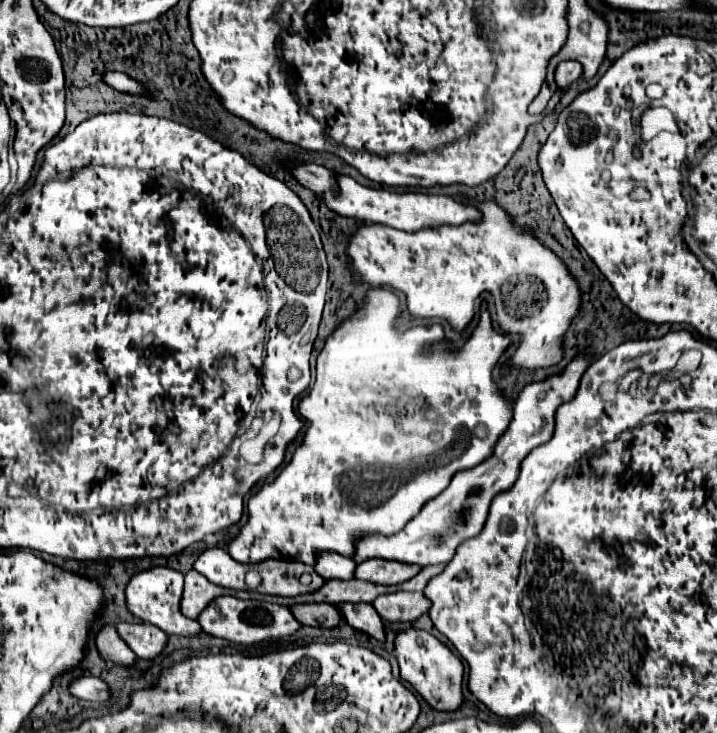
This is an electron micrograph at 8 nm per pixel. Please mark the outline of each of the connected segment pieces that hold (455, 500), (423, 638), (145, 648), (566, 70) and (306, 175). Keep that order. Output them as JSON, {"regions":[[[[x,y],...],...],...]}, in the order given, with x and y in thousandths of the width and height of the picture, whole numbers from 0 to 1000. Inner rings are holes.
{"regions":[[[[802,488],[788,502],[785,510],[768,513],[760,521],[738,524],[724,538],[724,546],[715,557],[715,573],[713,573],[710,584],[696,595],[696,600],[688,611],[688,619],[682,625],[676,625],[671,633],[665,633],[654,641],[637,644],[629,652],[629,660],[612,677],[593,685],[587,698],[576,709],[570,709],[568,718],[562,723],[556,723],[554,729],[545,729],[545,731],[517,729],[517,731],[498,734],[492,739],[498,745],[492,764],[506,767],[515,761],[534,761],[534,764],[554,764],[554,767],[565,767],[565,769],[582,769],[582,772],[626,769],[632,764],[637,748],[649,737],[662,734],[674,723],[674,715],[679,709],[688,679],[696,671],[704,671],[718,660],[718,655],[724,649],[724,633],[729,630],[729,625],[743,611],[768,600],[777,554],[799,546],[799,540],[808,529],[808,518],[816,505],[819,505],[816,488]]],[[[570,857],[551,870],[551,895],[559,911],[559,925],[570,930],[607,969],[637,969],[646,958],[646,903],[604,865],[582,857]]],[[[163,851],[166,868],[194,898],[216,898],[230,876],[233,865],[213,851]]],[[[788,82],[788,85],[782,85],[782,87],[777,90],[777,95],[774,95],[774,112],[777,112],[780,120],[788,120],[788,117],[794,117],[796,112],[802,112],[802,109],[810,104],[810,98],[813,98],[813,93],[810,93],[808,85]]],[[[417,224],[417,226],[406,229],[406,237],[420,254],[431,256],[439,265],[450,265],[453,259],[464,259],[464,235],[450,226]]]]}

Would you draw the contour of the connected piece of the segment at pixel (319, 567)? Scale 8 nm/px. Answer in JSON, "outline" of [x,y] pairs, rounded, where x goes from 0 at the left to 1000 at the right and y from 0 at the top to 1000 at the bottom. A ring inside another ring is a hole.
{"outline":[[[445,753],[442,756],[442,767],[439,767],[439,780],[459,791],[459,789],[473,789],[473,791],[487,791],[492,789],[492,778],[495,778],[495,767],[484,759],[476,756],[464,756],[464,753]]]}

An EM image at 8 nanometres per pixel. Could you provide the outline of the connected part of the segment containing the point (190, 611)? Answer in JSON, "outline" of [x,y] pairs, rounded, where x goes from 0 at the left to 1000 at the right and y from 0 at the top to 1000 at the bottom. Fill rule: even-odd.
{"outline":[[[264,778],[258,783],[258,808],[252,816],[252,835],[261,843],[275,843],[275,838],[289,827],[291,819],[303,813],[333,813],[328,805],[314,805],[311,799],[300,799],[291,794],[283,783],[275,783],[275,778]]]}

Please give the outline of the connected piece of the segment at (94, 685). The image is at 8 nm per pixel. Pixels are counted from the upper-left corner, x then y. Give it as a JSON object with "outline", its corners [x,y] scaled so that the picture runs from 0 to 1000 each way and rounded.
{"outline":[[[107,922],[96,930],[96,947],[113,955],[149,955],[149,933],[132,922]]]}

